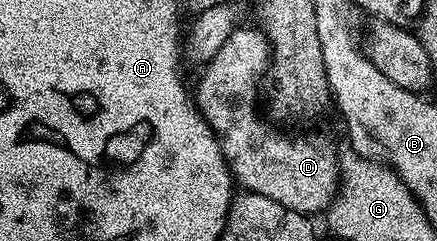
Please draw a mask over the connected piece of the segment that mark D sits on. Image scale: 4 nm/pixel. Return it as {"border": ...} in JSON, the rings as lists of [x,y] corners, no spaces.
{"border":[[[237,26],[236,30],[226,37],[222,49],[214,53],[210,62],[203,64],[200,80],[194,83],[194,102],[197,111],[208,122],[208,128],[214,132],[224,154],[224,160],[228,162],[228,169],[237,184],[240,183],[245,192],[270,197],[272,201],[278,201],[288,209],[294,209],[298,213],[309,217],[327,212],[332,202],[336,200],[340,190],[340,163],[336,159],[336,151],[324,139],[306,139],[296,135],[283,135],[275,131],[275,126],[266,124],[260,120],[256,112],[256,86],[260,78],[265,78],[270,66],[269,41],[263,31],[255,26]]]}

